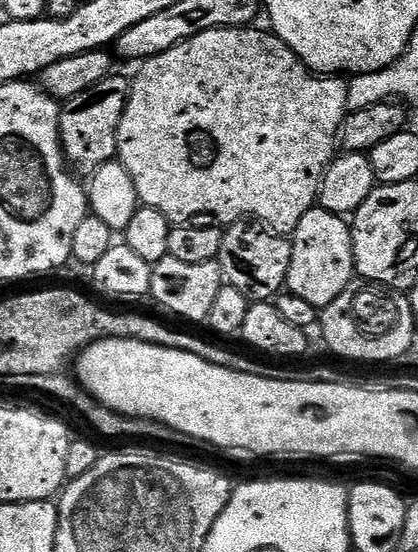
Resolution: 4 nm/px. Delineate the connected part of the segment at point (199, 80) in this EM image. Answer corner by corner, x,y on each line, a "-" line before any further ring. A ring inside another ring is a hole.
255,25
218,27
205,33
197,33
197,37
186,39
183,43
173,45
173,49
165,49
165,53
146,60
140,66
143,68
140,69
139,76
130,80
131,93
127,96
117,133
117,159
125,165
125,169
129,169
129,177
133,177
140,204
165,213
172,225
189,223
203,217
199,215
220,215
224,219
222,222
227,225
234,223
236,219
254,217
269,225
279,235
290,237
294,235
301,217
305,217
305,213
316,206
323,175
332,159
336,158
337,144
340,142
339,130
347,116
347,83
339,77
315,74
295,56
293,49
289,49
285,41
281,41
270,30
258,31
257,28

